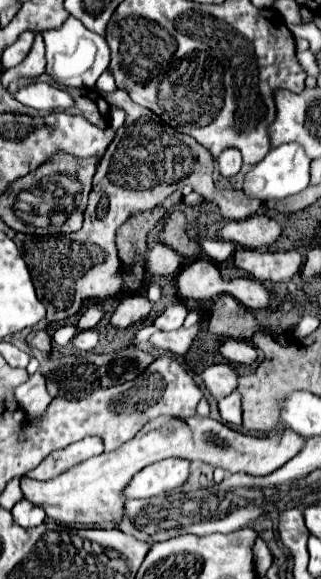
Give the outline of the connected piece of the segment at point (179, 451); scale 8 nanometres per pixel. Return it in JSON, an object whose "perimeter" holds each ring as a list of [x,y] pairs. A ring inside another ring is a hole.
{"perimeter":[[[157,417],[141,427],[141,431],[127,441],[121,449],[111,453],[101,453],[99,457],[87,459],[85,463],[69,469],[65,475],[49,481],[35,481],[29,477],[21,479],[23,495],[37,503],[46,516],[65,525],[101,525],[115,527],[125,517],[125,487],[131,483],[133,475],[143,467],[167,459],[181,457],[189,461],[203,461],[213,467],[221,467],[229,473],[247,473],[253,477],[265,477],[279,467],[283,467],[289,459],[293,459],[305,441],[299,439],[295,431],[285,429],[283,433],[271,433],[267,437],[251,437],[229,429],[227,425],[211,419],[211,417]]]}

